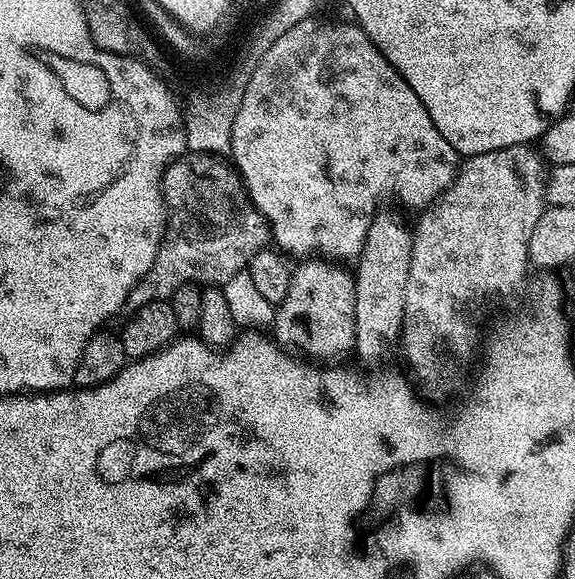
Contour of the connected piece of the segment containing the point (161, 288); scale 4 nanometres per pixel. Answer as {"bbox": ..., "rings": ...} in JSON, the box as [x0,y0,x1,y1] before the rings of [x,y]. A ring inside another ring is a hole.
{"bbox":[124,152,270,312],"rings":[[[185,152],[171,162],[171,164],[164,170],[164,180],[162,183],[162,189],[164,191],[164,200],[166,203],[166,209],[168,212],[168,225],[164,232],[164,238],[160,241],[160,251],[158,256],[154,260],[154,264],[150,268],[150,272],[146,272],[146,276],[142,276],[142,280],[134,287],[130,292],[130,296],[126,300],[124,310],[128,312],[135,312],[141,310],[148,302],[167,302],[173,296],[174,292],[178,292],[178,288],[189,284],[199,284],[204,288],[220,288],[223,287],[225,282],[228,282],[235,274],[247,267],[248,262],[259,250],[265,249],[270,242],[270,231],[268,229],[268,223],[264,218],[254,209],[252,200],[248,196],[248,191],[244,188],[244,180],[240,177],[239,173],[227,161],[224,163],[223,157],[215,154],[199,154]]]}

